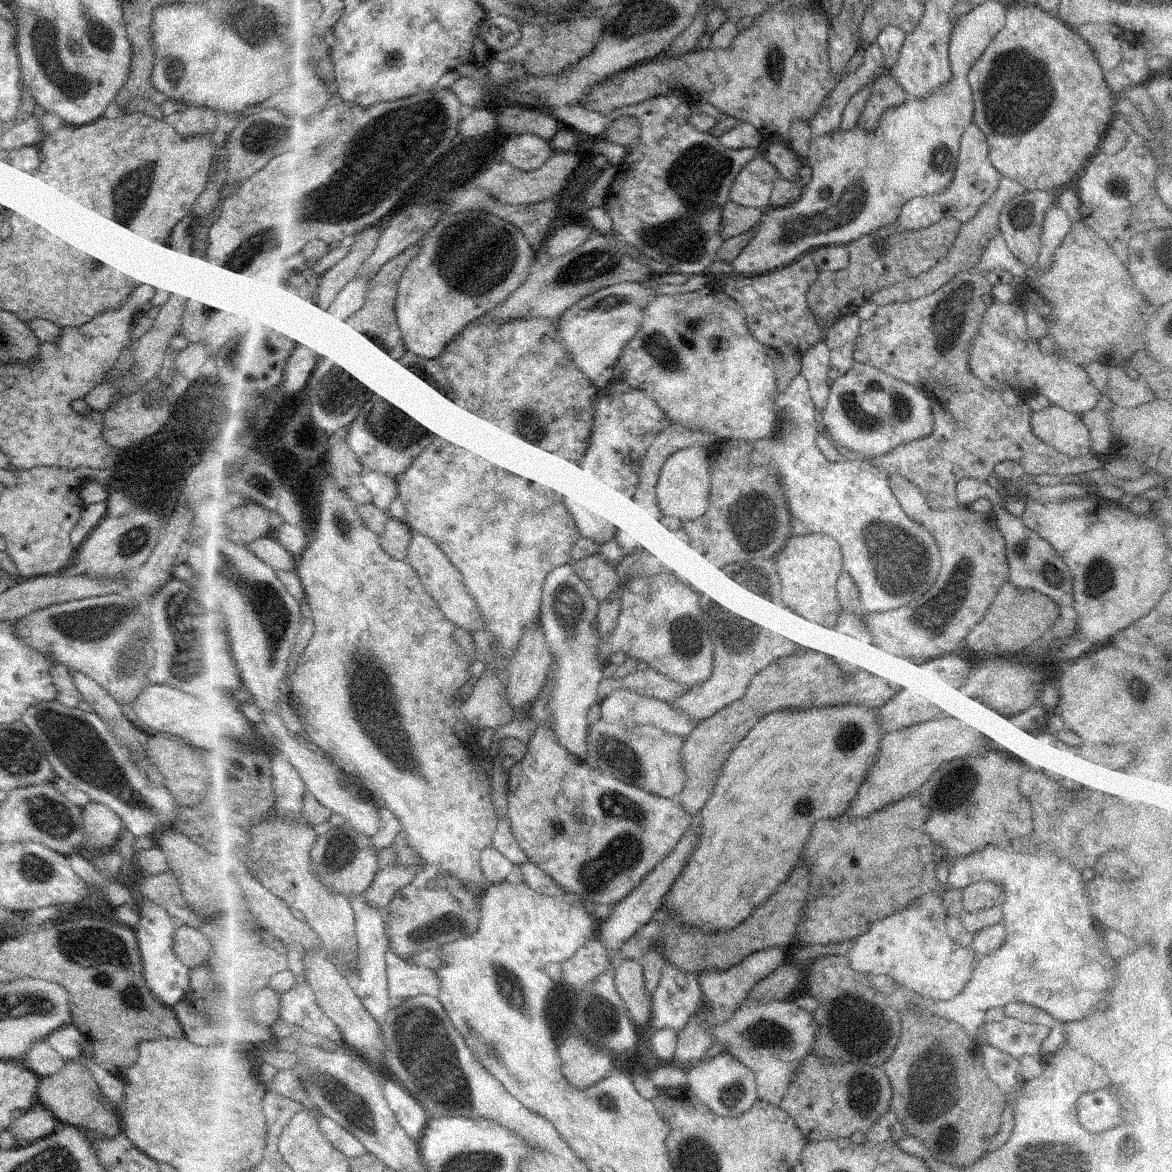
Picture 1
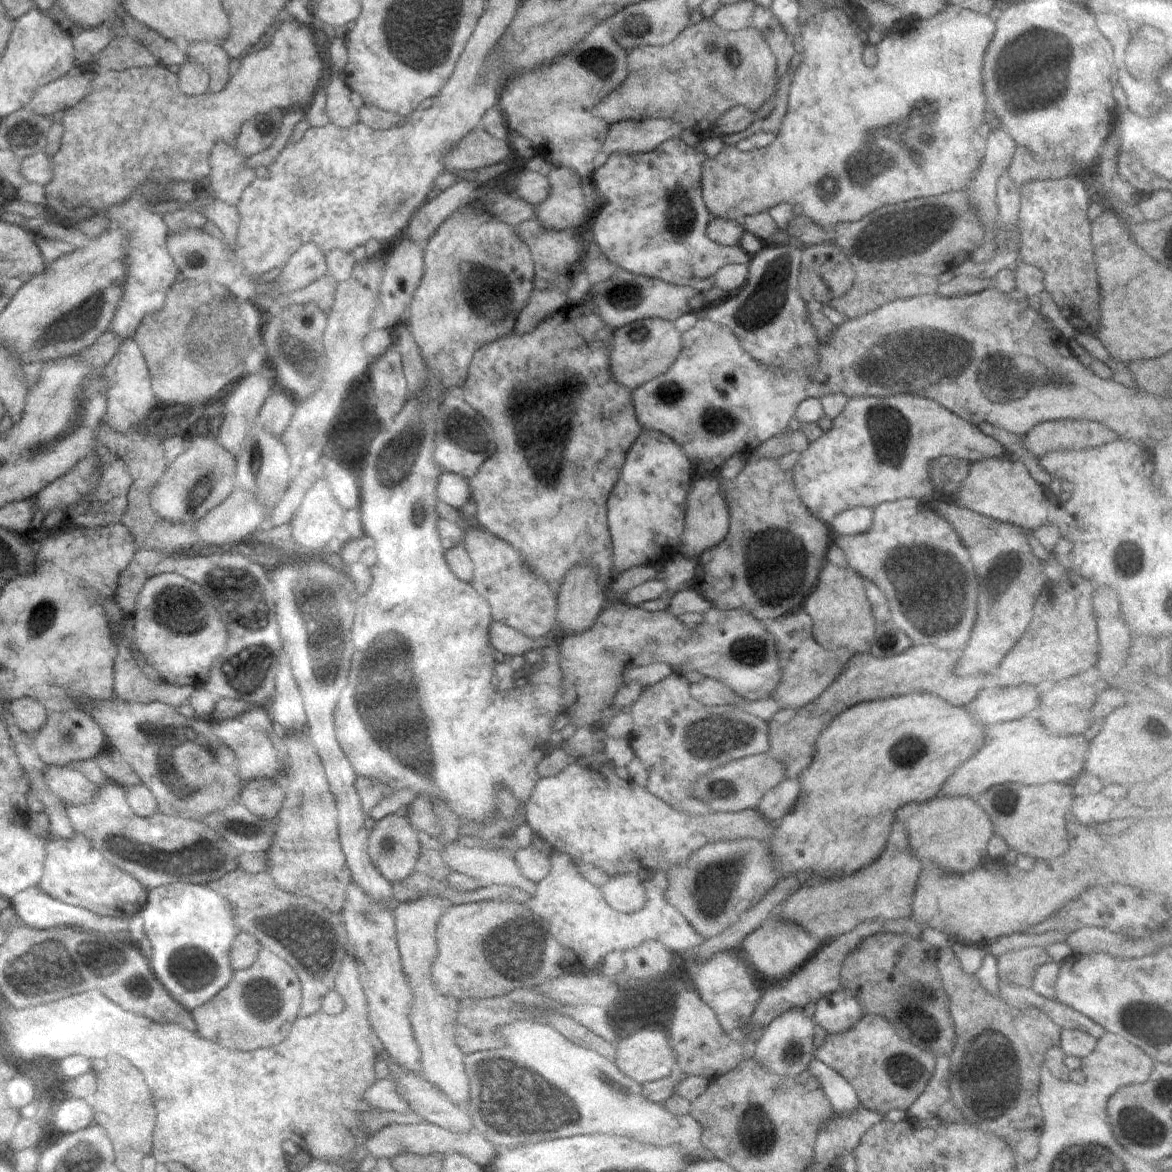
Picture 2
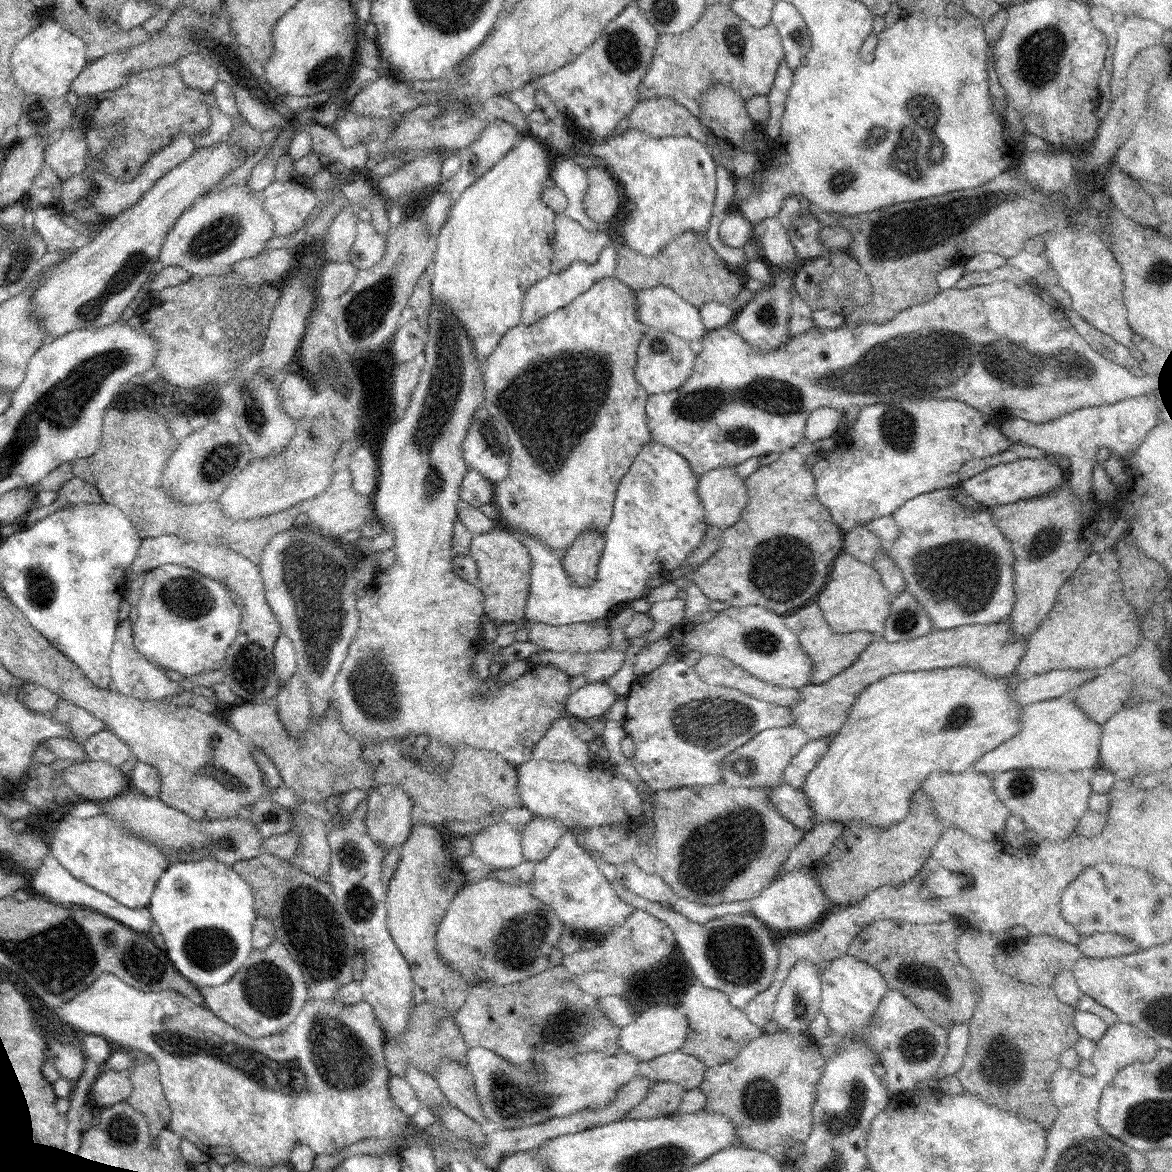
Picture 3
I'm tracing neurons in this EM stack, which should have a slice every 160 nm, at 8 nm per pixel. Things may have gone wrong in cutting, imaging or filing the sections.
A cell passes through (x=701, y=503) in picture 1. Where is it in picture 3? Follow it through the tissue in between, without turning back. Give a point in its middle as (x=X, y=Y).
(x=724, y=494)

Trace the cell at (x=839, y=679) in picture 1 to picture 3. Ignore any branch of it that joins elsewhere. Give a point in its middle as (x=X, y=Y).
(x=820, y=715)

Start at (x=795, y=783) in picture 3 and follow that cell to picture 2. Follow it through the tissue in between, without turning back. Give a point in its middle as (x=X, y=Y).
(x=780, y=801)

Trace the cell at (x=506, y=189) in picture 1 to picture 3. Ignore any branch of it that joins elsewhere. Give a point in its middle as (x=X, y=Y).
(x=602, y=205)

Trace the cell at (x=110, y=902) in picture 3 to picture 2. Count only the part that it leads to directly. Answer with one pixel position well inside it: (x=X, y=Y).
(x=38, y=910)

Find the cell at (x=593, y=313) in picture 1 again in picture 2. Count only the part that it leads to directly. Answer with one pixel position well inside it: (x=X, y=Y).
(x=639, y=352)

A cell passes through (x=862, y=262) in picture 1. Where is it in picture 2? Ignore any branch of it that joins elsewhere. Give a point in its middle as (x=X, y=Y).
(x=899, y=251)

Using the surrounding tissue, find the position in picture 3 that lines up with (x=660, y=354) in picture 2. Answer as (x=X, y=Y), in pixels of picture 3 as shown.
(x=657, y=367)

